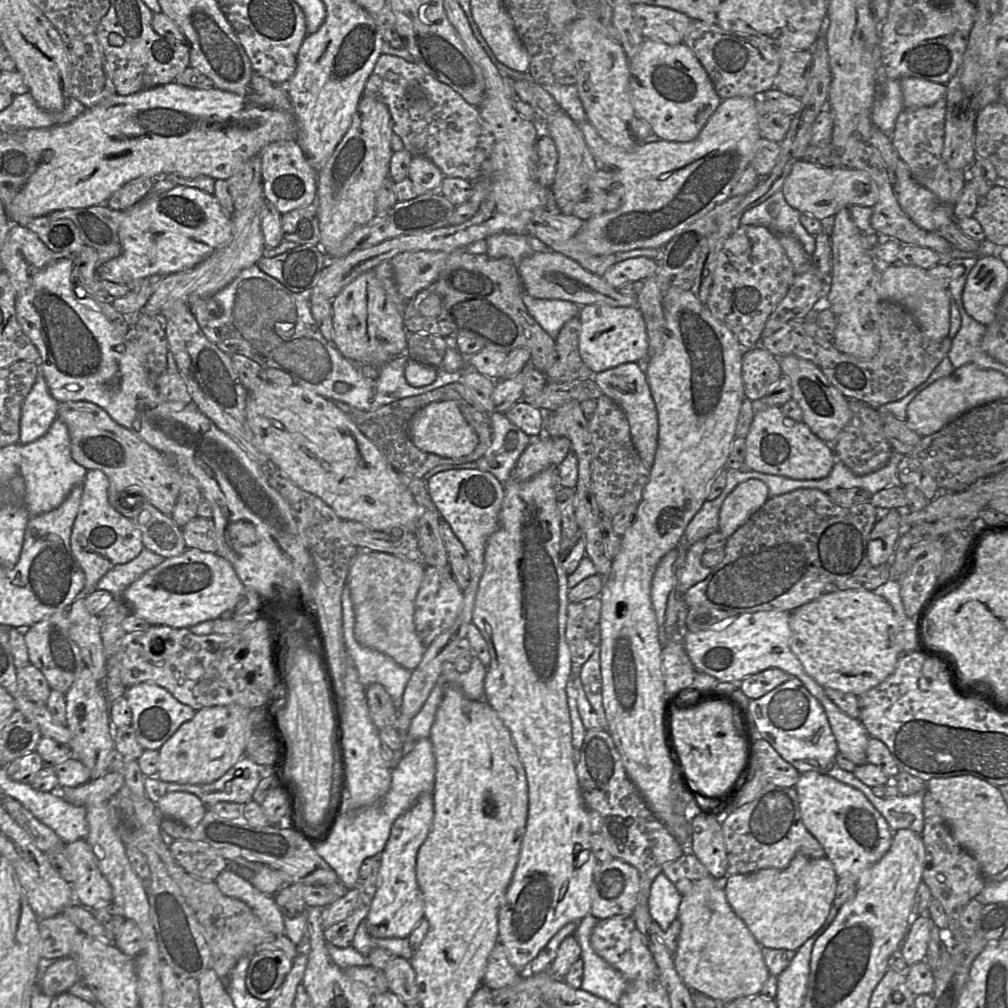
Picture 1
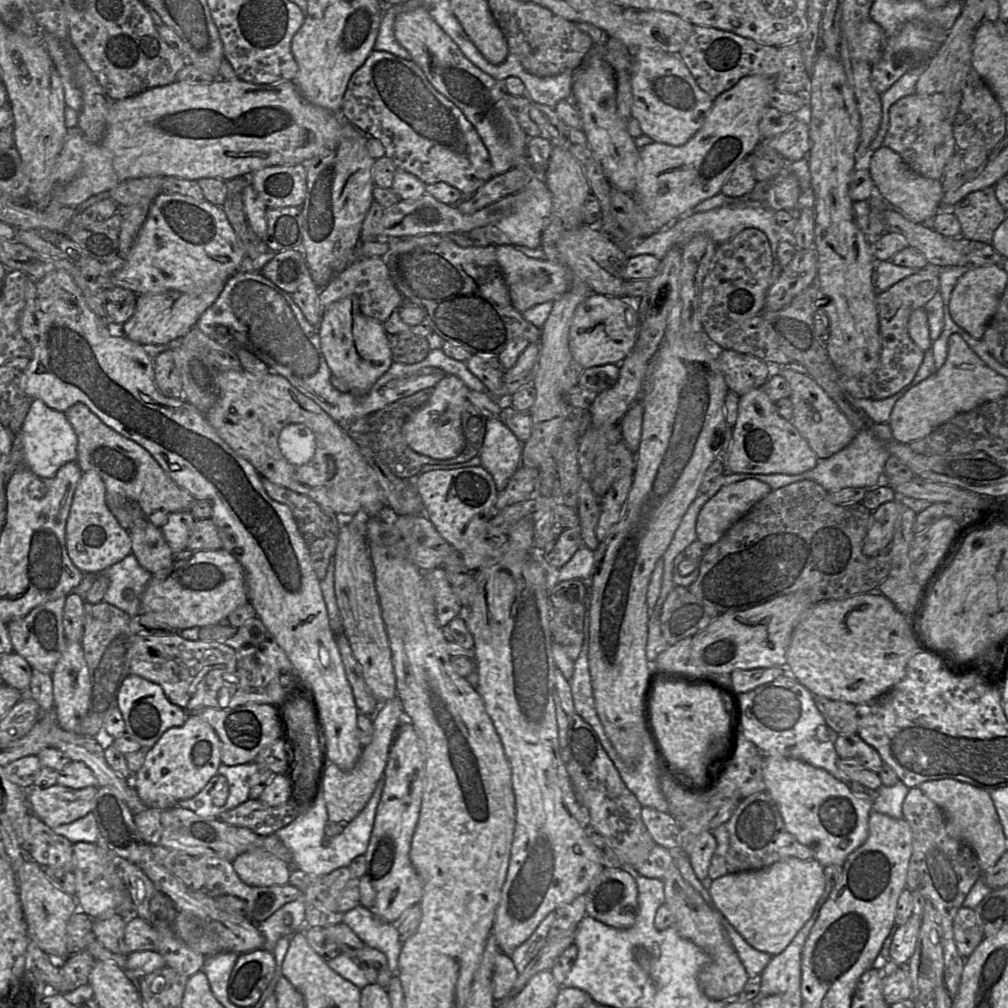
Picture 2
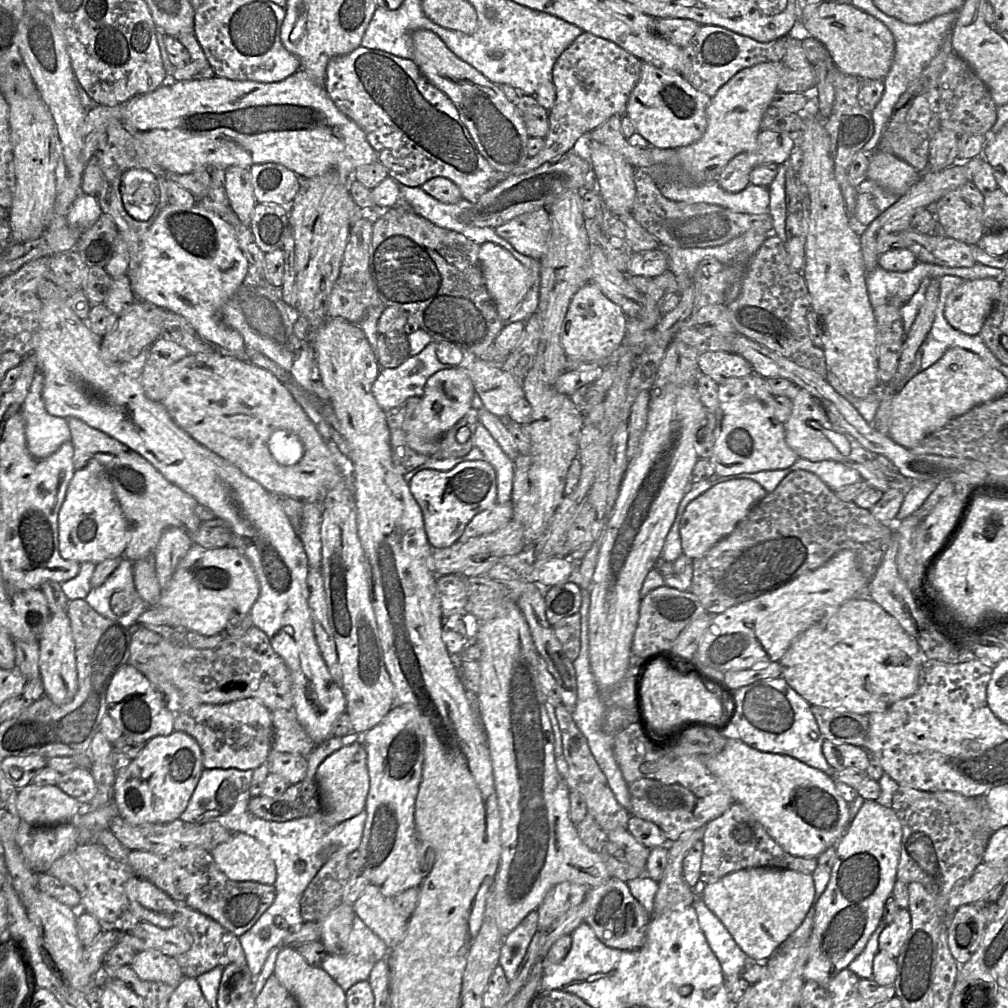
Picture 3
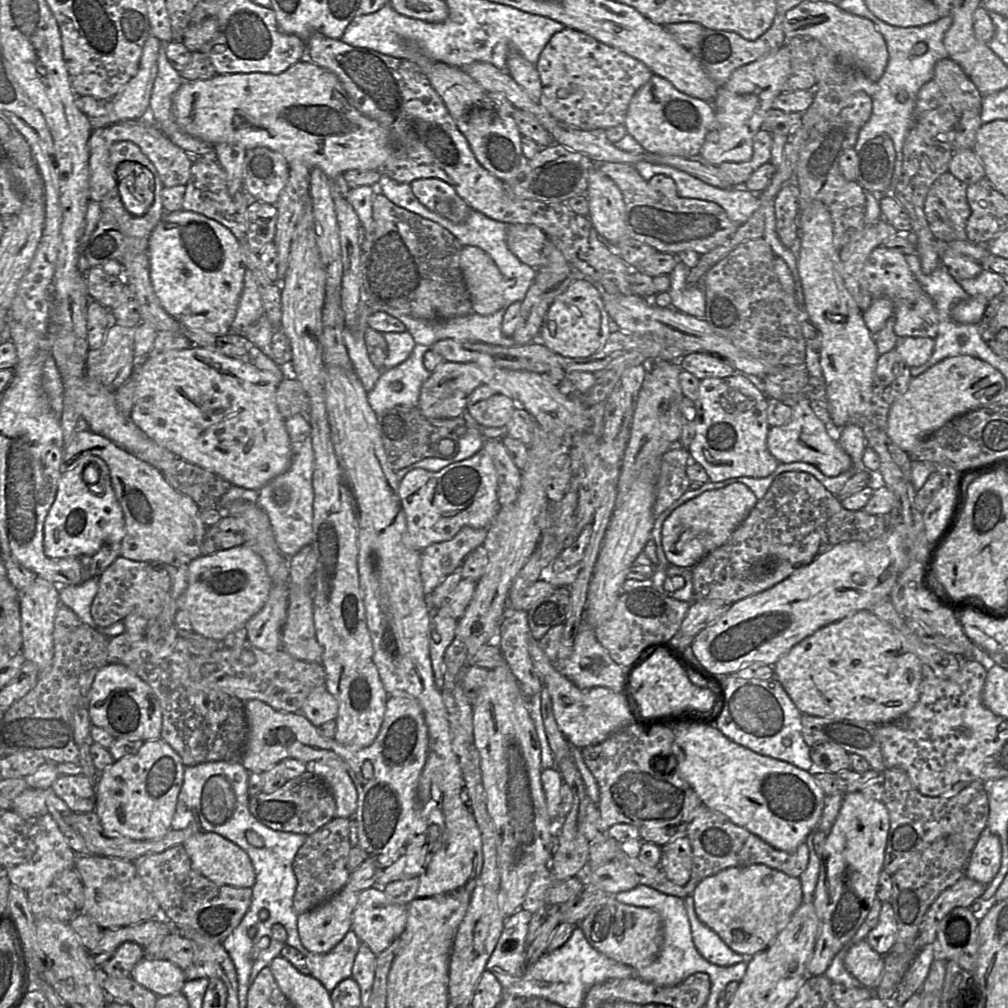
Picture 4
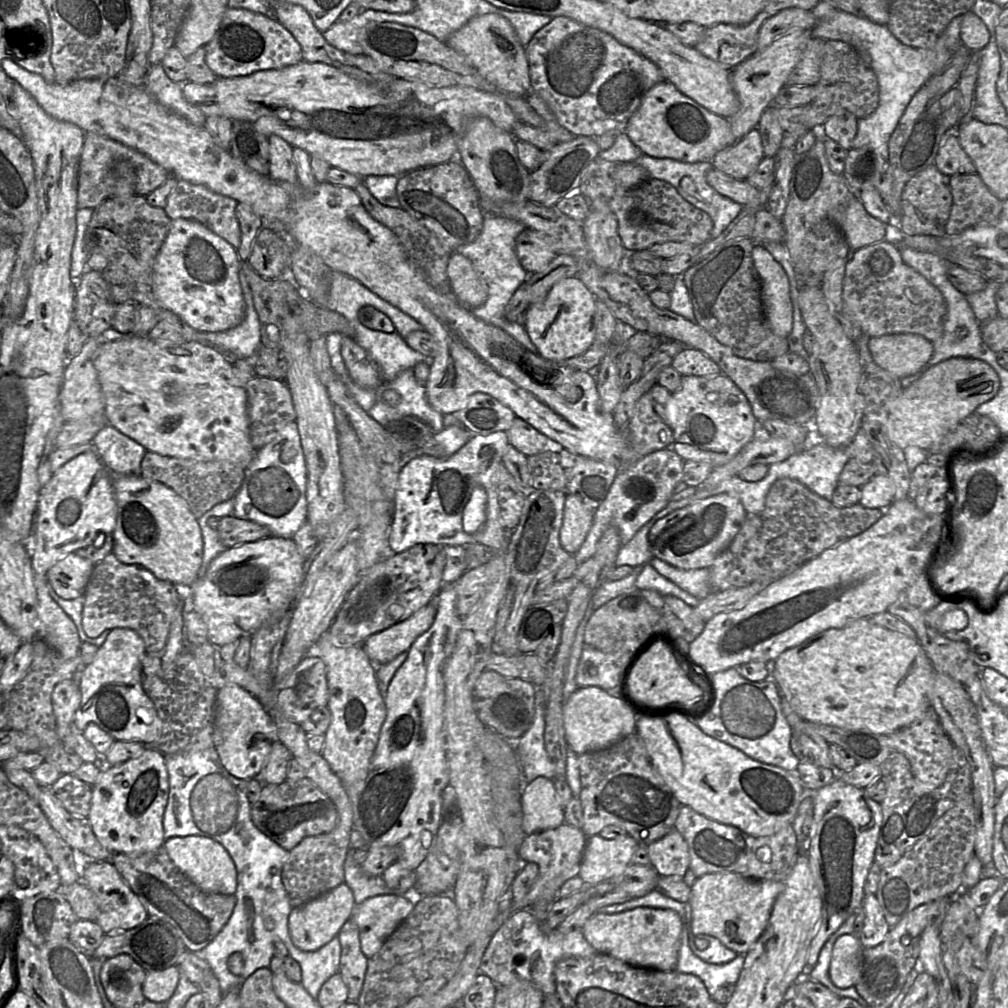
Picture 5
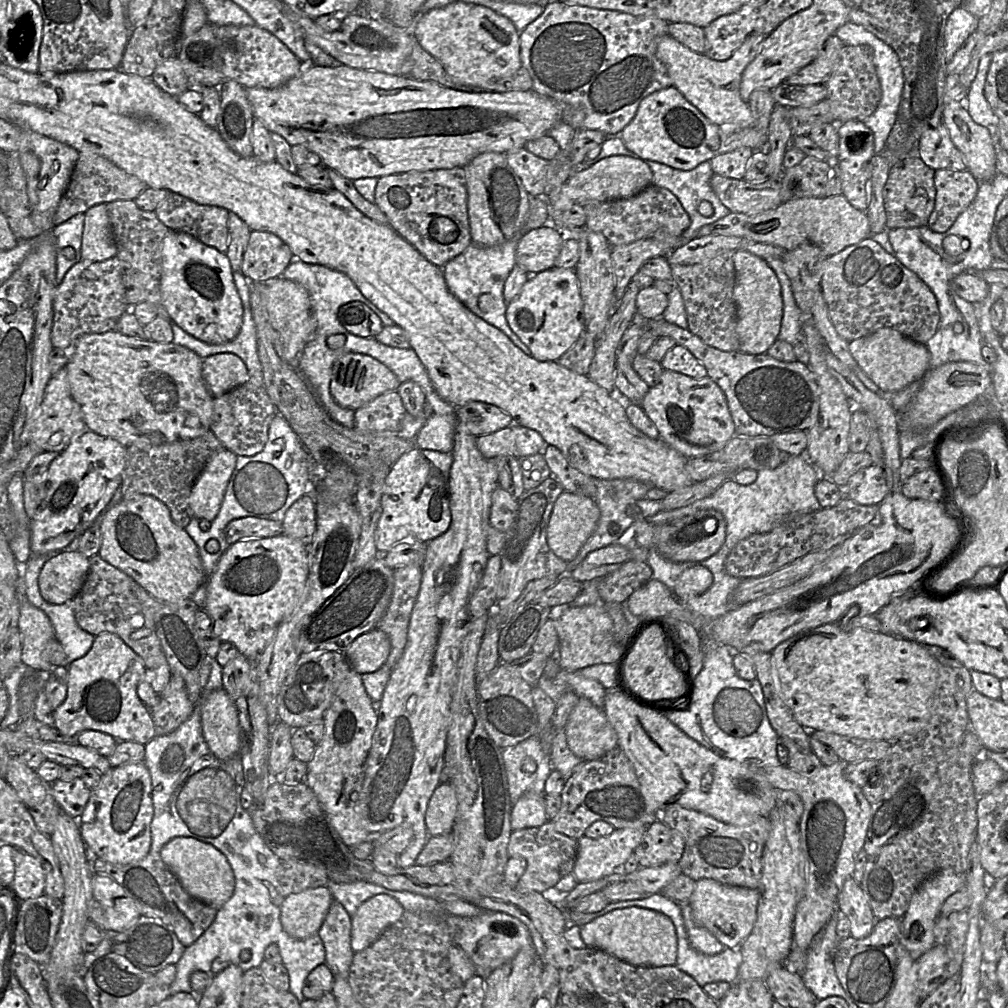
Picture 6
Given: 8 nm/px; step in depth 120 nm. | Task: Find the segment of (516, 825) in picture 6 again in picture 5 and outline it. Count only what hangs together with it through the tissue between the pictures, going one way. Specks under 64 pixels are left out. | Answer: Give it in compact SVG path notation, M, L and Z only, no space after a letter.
M543 776L536 777L525 783L521 792L522 828L525 834L557 828L564 823L563 807L556 795L553 779Z

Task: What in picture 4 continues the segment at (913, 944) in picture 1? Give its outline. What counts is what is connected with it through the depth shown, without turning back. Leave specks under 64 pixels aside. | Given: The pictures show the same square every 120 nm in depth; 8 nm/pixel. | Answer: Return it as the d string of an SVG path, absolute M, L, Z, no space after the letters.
M882 903L879 920L866 937L866 942L881 955L886 955L897 940L897 923L890 903Z

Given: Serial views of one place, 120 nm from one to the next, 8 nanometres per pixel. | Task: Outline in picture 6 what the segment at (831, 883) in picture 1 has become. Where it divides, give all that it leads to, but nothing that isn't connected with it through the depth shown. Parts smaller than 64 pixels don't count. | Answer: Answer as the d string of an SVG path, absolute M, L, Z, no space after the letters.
M703 878L695 881L689 905L698 925L707 929L725 947L738 949L753 929L759 899L759 889L729 886L713 879Z

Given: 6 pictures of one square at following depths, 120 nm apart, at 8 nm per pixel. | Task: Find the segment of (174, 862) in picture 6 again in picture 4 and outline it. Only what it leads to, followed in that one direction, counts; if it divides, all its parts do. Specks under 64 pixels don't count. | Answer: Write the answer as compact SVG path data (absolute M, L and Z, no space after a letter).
M200 832L189 837L183 844L192 868L218 885L236 888L252 888L255 871L247 853L230 840L211 832Z

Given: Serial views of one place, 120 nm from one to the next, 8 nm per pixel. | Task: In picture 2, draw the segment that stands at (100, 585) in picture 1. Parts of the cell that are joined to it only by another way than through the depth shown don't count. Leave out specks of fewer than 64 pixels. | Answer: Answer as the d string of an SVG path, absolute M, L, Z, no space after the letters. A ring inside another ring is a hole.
M130 553L121 561L108 567L102 572L102 574L106 574L109 578L109 585L105 591L102 601L118 607L126 612L129 616L135 616L140 613L141 596L147 588L147 585L152 577L152 573L143 568L139 564L137 558ZM126 589L129 589L133 592L132 600L127 600L124 598L123 592Z

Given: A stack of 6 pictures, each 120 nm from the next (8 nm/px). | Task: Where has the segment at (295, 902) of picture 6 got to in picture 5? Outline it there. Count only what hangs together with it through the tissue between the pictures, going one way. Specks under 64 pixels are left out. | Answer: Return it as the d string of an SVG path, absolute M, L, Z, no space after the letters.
M342 883L302 906L293 907L288 919L292 941L304 951L318 950L337 937L344 923L353 916L356 906L351 889Z

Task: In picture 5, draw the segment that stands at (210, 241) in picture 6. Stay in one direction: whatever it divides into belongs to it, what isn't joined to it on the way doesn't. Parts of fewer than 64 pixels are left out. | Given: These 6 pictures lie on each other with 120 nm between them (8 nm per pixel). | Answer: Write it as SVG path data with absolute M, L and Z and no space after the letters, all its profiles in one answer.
M179 180L177 186L167 198L164 211L172 221L183 218L201 223L226 240L235 249L238 249L241 243L241 230L236 218L238 204L233 198L215 193L204 185Z

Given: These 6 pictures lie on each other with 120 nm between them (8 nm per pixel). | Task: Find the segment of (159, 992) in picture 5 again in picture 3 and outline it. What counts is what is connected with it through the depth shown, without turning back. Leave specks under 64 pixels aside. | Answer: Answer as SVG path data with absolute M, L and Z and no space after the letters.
M156 950L136 953L131 967L143 981L162 982L177 986L183 979L176 959Z

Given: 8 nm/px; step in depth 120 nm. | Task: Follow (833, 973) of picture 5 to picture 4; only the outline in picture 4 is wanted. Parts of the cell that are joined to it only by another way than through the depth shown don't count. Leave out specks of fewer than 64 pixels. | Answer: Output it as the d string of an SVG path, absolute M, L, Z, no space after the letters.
M866 940L850 945L844 964L848 972L864 987L875 989L879 985L884 970L884 958Z

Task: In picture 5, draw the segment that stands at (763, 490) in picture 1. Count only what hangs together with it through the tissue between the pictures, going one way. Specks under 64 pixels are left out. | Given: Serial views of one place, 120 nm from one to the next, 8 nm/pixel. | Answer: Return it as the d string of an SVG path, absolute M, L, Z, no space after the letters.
M720 493L701 499L684 508L673 511L655 522L648 535L650 550L655 558L679 569L690 570L710 567L715 558L727 549L734 540L746 516L747 512L741 501L727 493Z

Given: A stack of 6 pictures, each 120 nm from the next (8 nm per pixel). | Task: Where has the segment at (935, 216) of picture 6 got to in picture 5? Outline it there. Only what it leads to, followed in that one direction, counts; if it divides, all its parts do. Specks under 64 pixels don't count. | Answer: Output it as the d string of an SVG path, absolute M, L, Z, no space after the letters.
M977 173L951 175L949 187L953 203L945 226L946 235L956 235L979 225L990 225L1000 217L1004 201L990 191Z

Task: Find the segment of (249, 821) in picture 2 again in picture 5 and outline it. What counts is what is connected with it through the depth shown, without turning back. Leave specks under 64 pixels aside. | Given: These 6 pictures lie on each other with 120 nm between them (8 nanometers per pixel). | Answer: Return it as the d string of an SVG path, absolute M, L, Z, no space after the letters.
M310 779L264 784L259 799L251 804L254 825L287 851L293 850L303 839L332 831L338 822L338 811L331 799Z

